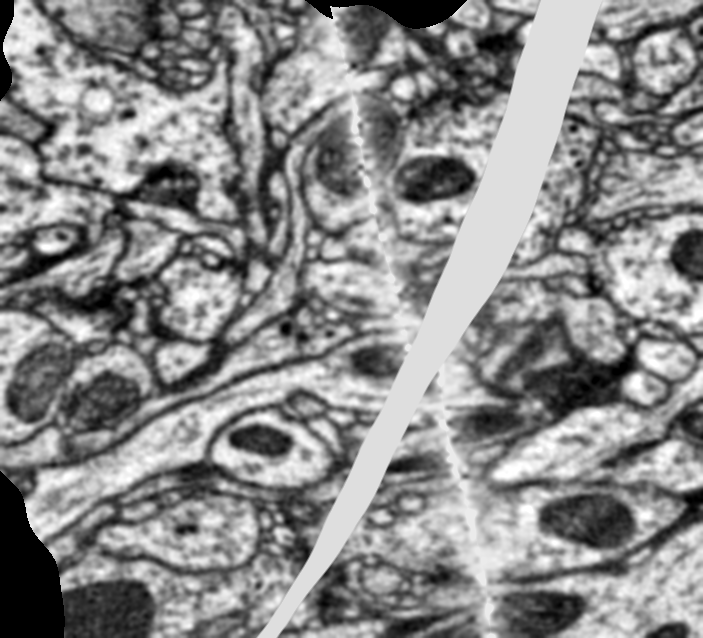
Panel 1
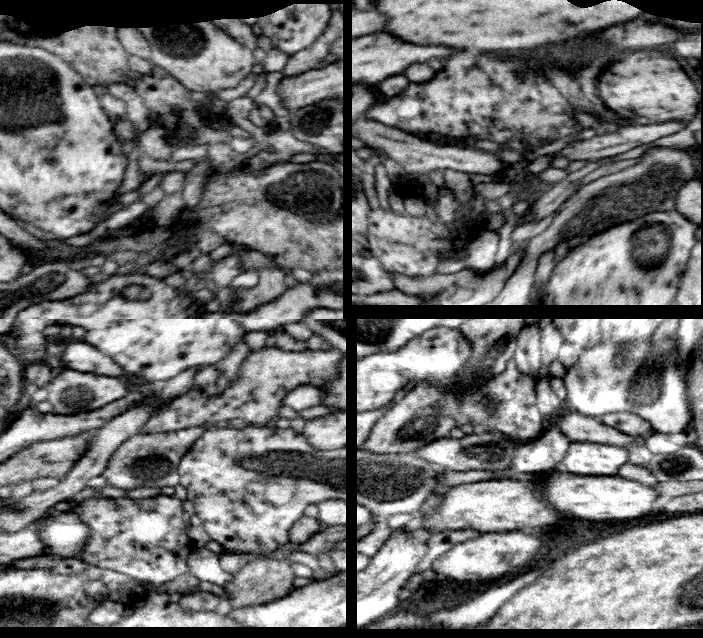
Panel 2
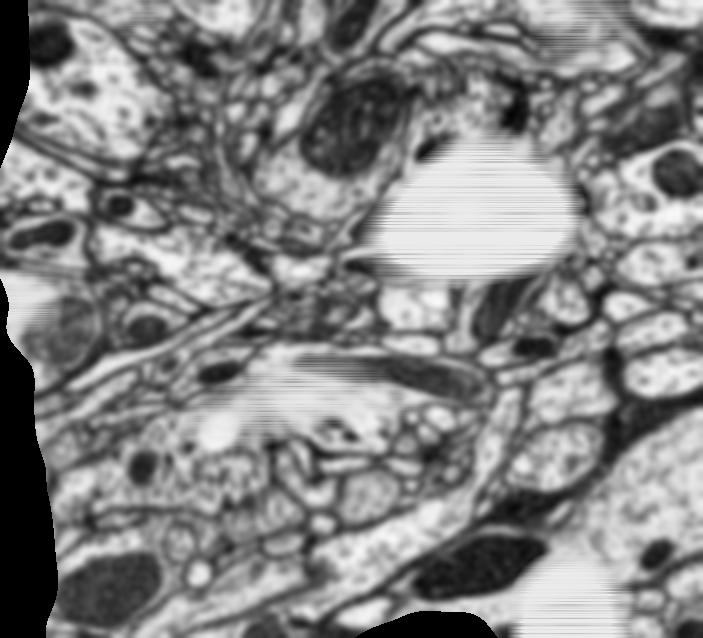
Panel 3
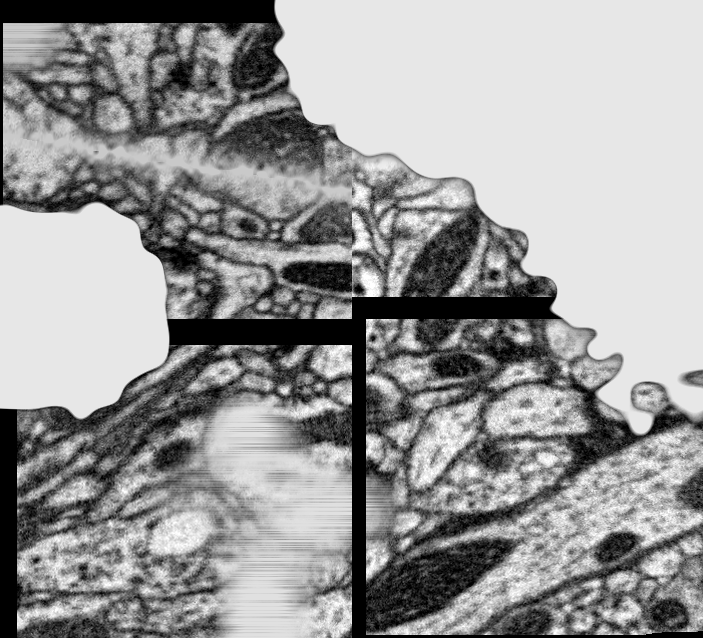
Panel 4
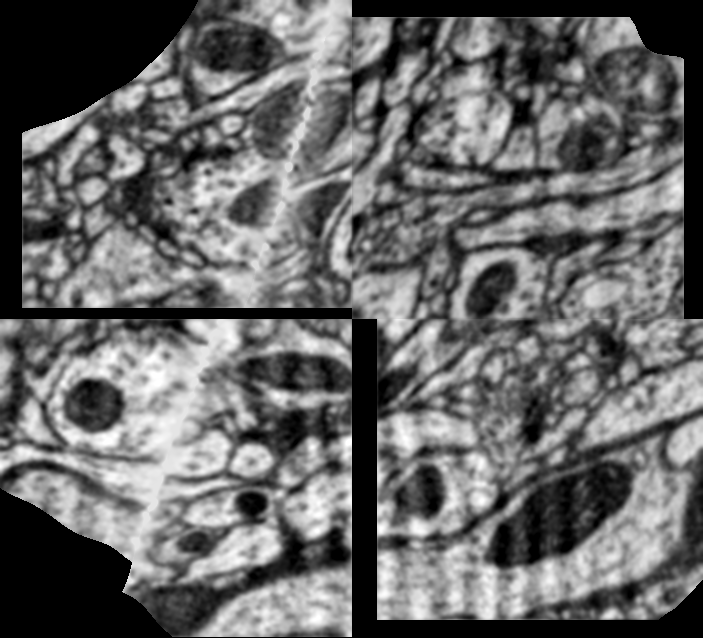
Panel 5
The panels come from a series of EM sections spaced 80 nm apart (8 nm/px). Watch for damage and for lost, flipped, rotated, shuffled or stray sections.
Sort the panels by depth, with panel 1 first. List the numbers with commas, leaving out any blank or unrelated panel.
1, 5, 4, 3, 2

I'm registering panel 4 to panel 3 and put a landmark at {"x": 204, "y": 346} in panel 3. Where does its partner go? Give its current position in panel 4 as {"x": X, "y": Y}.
{"x": 154, "y": 413}

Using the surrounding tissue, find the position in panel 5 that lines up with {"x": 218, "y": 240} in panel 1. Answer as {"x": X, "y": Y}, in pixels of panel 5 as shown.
{"x": 419, "y": 88}

